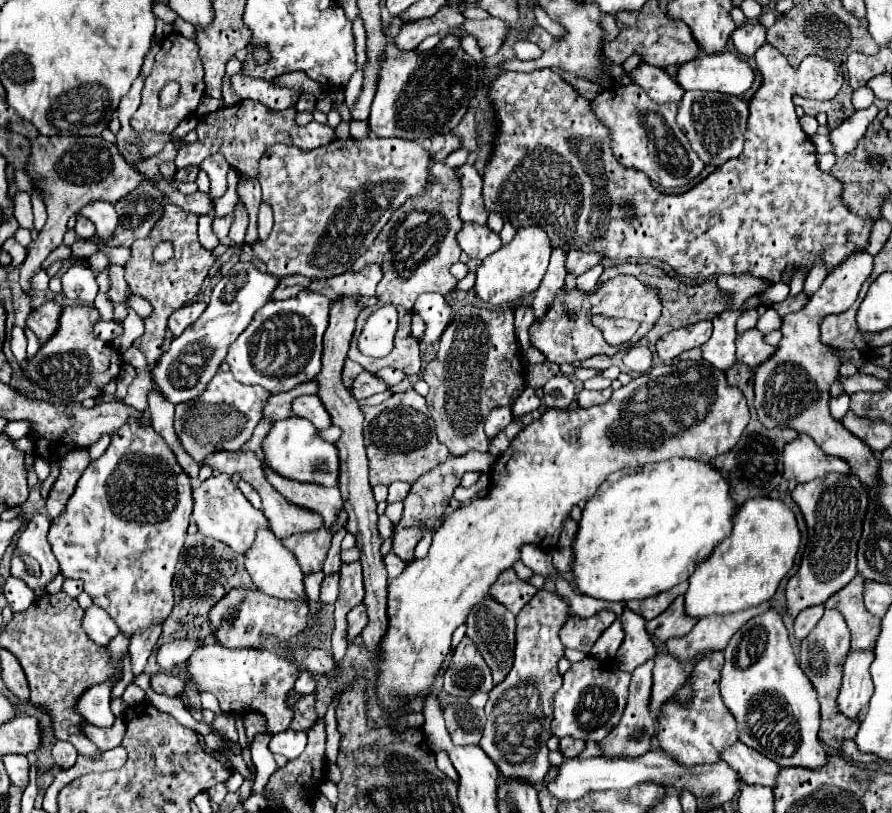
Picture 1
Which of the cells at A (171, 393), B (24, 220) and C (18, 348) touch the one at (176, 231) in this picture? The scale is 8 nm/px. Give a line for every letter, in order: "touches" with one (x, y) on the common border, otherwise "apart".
A: touches (151, 368)
B: apart
C: apart

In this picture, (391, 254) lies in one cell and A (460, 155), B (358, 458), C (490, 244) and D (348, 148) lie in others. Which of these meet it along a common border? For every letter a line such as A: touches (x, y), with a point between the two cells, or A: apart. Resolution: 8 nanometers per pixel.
A: touches (447, 165)
B: touches (353, 332)
C: touches (456, 240)
D: touches (404, 202)

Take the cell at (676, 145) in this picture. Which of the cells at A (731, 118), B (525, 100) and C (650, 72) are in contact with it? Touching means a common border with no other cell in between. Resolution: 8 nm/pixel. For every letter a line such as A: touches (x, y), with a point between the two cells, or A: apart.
A: touches (687, 137)
B: touches (612, 150)
C: touches (652, 98)

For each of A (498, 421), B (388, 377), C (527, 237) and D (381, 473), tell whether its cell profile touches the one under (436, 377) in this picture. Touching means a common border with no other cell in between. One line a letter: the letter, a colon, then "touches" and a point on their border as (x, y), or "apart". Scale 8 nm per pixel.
A: touches (487, 415)
B: apart
C: touches (492, 307)
D: touches (434, 427)

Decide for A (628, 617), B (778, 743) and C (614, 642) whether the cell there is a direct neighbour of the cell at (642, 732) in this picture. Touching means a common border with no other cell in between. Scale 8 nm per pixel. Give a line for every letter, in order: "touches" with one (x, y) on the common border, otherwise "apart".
A: touches (641, 664)
B: apart
C: apart

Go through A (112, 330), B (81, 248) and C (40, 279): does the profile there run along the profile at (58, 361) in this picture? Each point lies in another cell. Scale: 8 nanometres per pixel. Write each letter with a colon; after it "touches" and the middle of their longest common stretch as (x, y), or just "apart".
A: touches (94, 334)
B: apart
C: apart

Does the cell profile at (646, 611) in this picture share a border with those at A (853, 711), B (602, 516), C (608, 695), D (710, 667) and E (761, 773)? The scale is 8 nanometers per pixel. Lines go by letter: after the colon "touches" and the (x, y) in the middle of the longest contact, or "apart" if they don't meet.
A: apart
B: touches (657, 594)
C: apart
D: apart
E: apart

